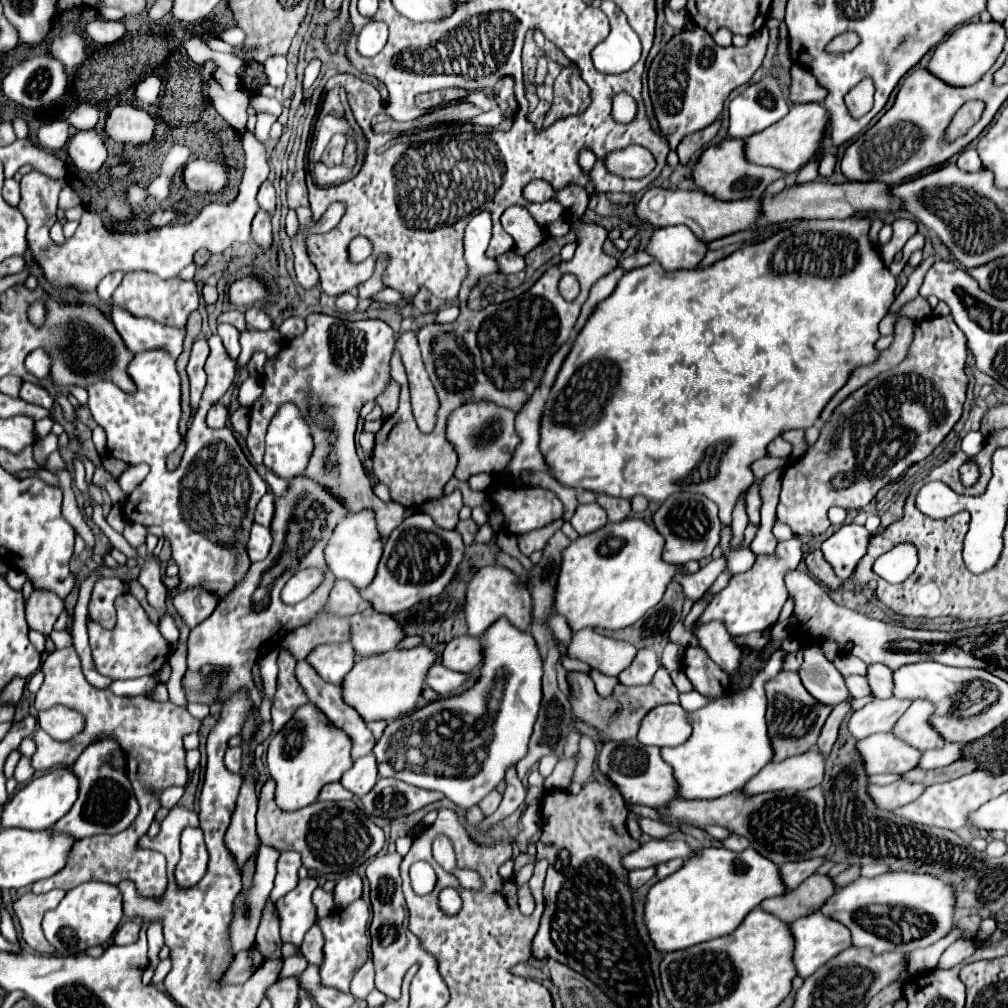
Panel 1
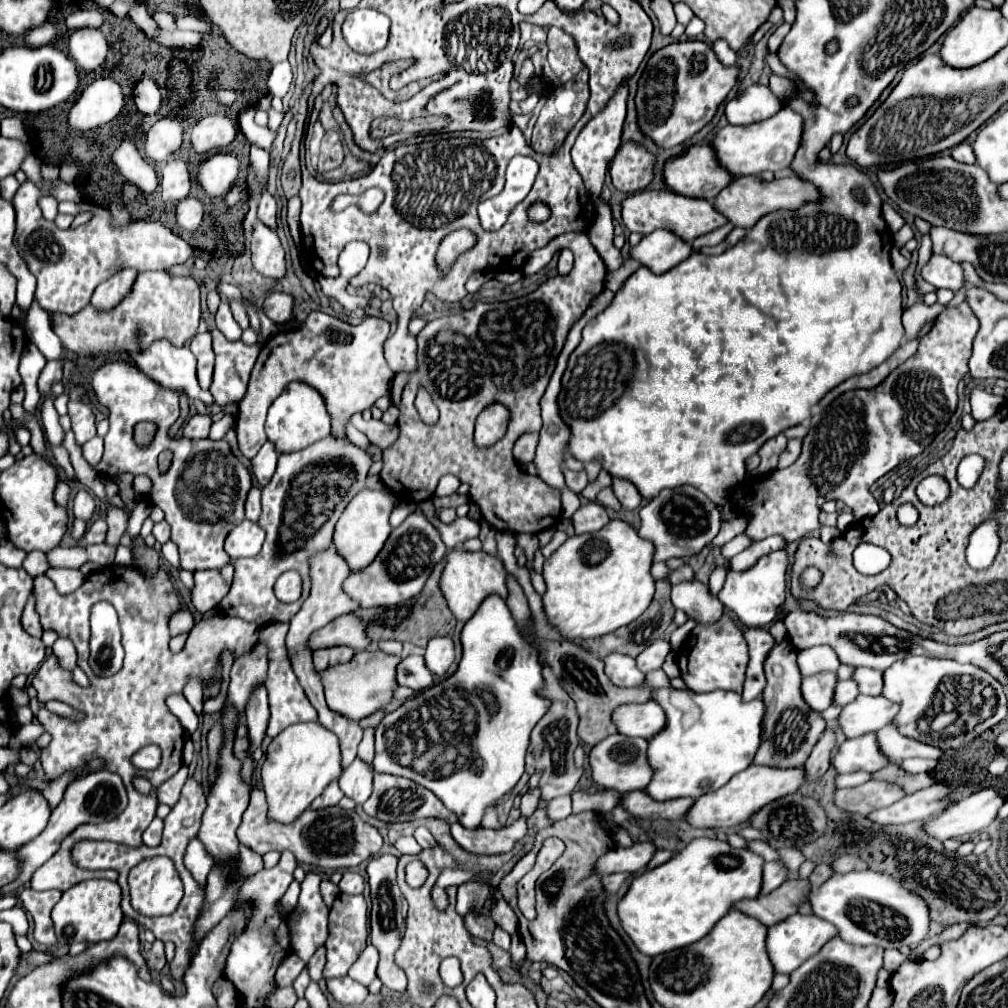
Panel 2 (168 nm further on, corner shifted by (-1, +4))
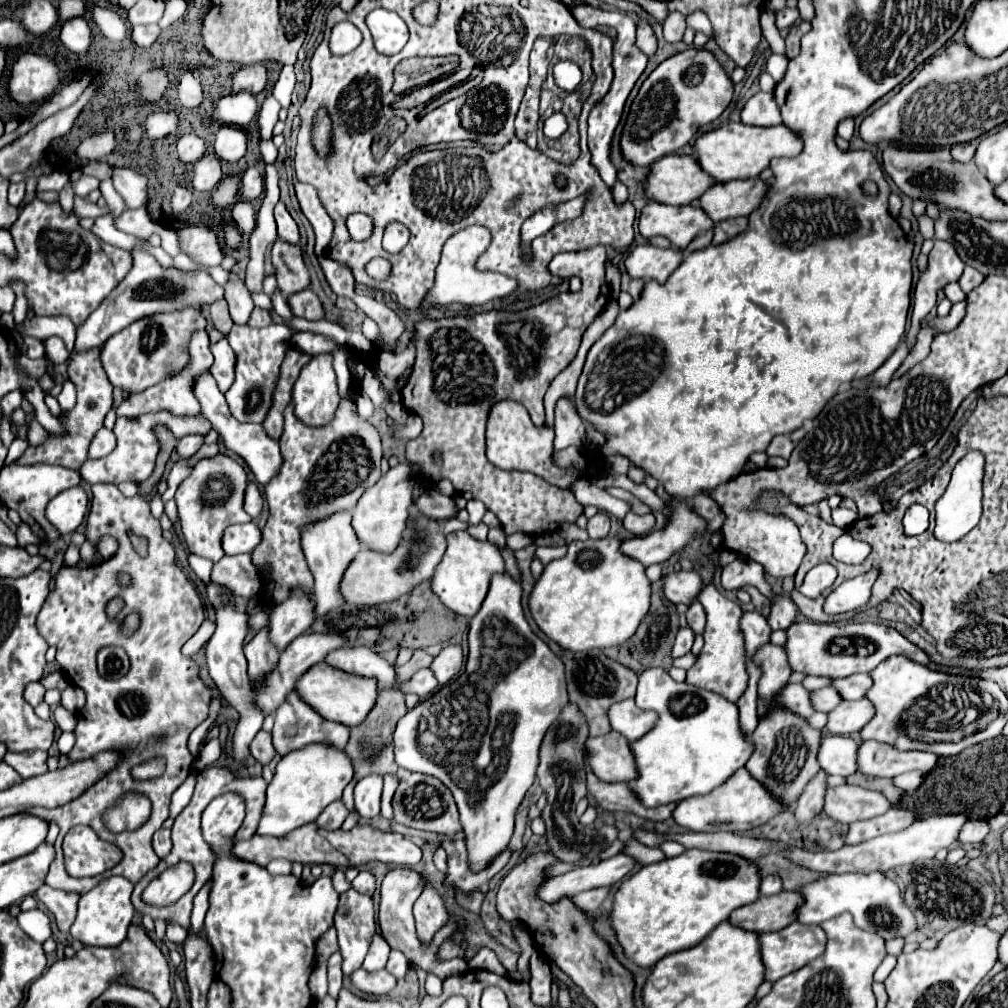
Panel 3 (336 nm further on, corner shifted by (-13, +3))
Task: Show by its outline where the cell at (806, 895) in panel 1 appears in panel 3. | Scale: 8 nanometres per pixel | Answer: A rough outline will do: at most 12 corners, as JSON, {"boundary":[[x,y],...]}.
{"boundary":[[801,894],[759,896],[729,922],[757,934],[795,922]]}

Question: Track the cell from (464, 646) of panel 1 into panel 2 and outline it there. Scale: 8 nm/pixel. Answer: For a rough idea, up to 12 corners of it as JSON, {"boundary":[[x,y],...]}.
{"boundary":[[435,637],[427,645],[427,667],[445,677],[455,663],[451,637]]}

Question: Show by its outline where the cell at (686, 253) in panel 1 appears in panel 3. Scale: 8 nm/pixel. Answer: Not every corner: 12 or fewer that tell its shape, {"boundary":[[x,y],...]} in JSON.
{"boundary":[[635,246],[625,258],[633,280],[665,280],[681,264],[679,250]]}

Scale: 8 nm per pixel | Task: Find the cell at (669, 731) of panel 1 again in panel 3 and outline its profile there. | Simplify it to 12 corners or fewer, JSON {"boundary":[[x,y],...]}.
{"boundary":[[625,698],[609,706],[611,730],[639,740],[653,728],[653,712]]}

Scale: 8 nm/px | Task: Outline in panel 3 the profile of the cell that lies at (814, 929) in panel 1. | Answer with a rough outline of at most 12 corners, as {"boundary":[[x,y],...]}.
{"boundary":[[821,926],[759,934],[765,982],[825,952]]}

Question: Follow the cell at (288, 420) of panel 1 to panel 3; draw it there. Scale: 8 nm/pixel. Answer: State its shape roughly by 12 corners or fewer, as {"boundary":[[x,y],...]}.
{"boundary":[[333,354],[313,356],[293,386],[295,416],[333,420],[339,402]]}

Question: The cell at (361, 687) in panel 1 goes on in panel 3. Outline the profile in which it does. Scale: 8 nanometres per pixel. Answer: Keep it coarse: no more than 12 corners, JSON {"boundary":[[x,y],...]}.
{"boundary":[[319,662],[295,690],[325,720],[361,724],[373,678]]}

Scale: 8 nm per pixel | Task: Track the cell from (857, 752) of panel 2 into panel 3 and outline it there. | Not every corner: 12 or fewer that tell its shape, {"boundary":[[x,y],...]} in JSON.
{"boundary":[[821,732],[817,762],[823,772],[857,772],[857,742]]}

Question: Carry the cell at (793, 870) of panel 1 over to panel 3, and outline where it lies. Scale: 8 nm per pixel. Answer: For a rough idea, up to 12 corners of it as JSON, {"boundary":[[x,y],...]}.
{"boundary":[[767,876],[759,886],[761,896],[773,896],[783,890],[779,876]]}

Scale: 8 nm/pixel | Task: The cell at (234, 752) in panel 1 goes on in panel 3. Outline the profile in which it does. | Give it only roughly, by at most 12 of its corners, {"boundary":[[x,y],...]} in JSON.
{"boundary":[[259,730],[251,756],[269,764],[275,756],[271,732]]}

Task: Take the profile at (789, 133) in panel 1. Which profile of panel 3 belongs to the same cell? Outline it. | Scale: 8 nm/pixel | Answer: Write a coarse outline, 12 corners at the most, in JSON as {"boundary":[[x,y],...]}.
{"boundary":[[729,122],[693,144],[717,182],[757,178],[771,158],[795,156],[801,140]]}

